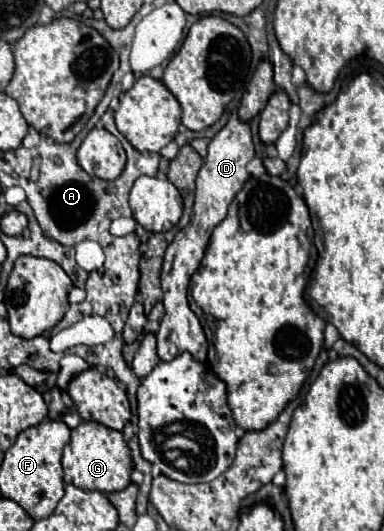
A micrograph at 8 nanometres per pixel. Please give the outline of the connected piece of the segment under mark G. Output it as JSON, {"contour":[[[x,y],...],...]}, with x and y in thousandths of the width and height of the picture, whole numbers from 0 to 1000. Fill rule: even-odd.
{"contour":[[[211,795],[185,810],[185,832],[164,847],[169,908],[216,923],[310,927],[341,911],[341,847],[310,810],[289,810],[258,795]]]}

